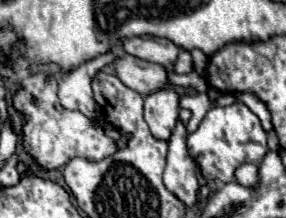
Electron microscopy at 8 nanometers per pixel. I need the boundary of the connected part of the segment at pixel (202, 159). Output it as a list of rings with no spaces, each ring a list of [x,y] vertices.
[[[242,102],[230,106],[214,106],[202,118],[198,130],[188,134],[188,150],[206,178],[218,178],[222,182],[234,180],[234,170],[244,162],[260,162],[268,152],[266,132],[260,126],[258,116]]]

